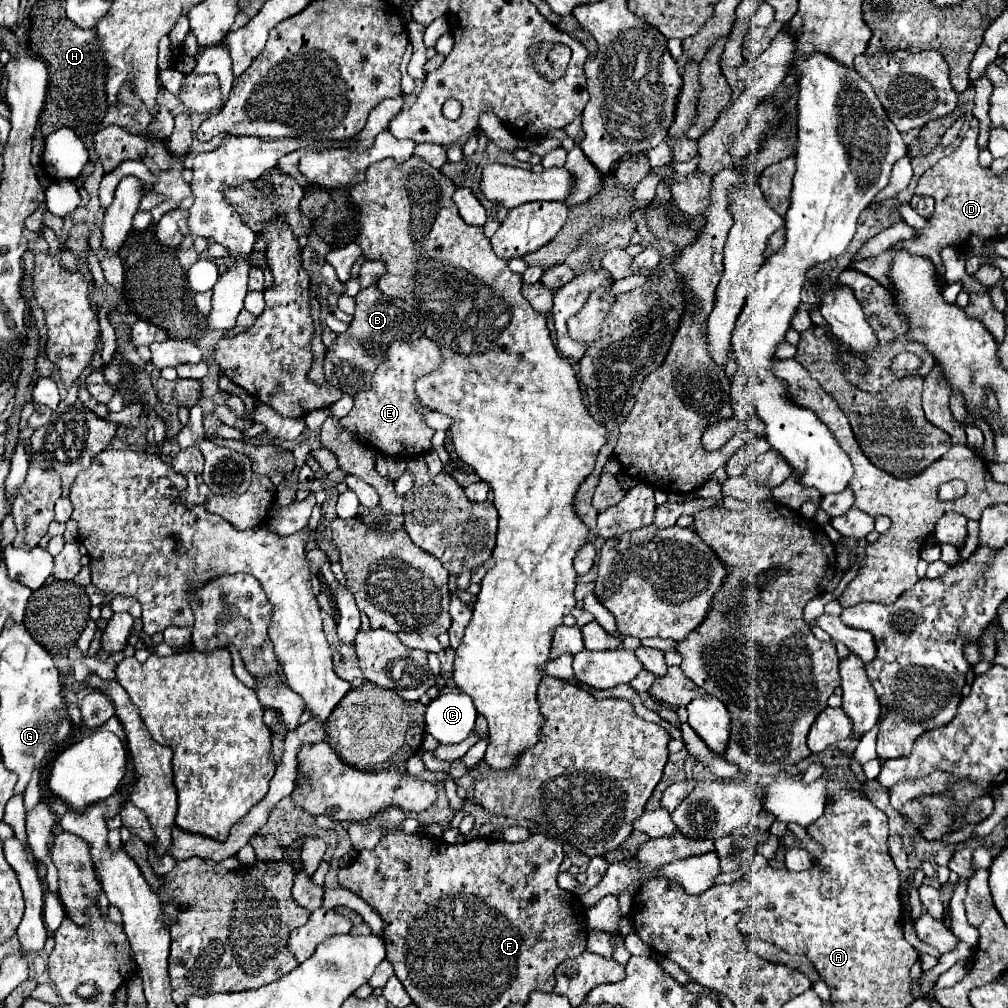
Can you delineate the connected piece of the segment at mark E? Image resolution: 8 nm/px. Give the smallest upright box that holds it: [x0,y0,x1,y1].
[341,338,441,457]

